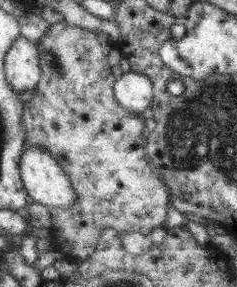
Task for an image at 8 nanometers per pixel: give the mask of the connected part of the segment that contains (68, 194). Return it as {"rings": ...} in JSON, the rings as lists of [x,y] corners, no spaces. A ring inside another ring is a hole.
{"rings":[[[26,144],[20,160],[22,180],[33,202],[50,209],[71,209],[77,201],[76,191],[66,170],[49,152]]]}

